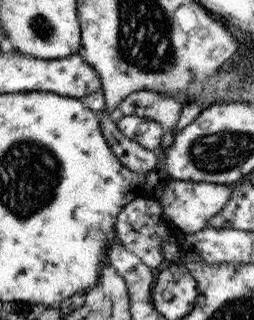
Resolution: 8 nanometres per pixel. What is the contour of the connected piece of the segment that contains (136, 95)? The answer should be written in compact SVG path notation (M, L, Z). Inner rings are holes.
M137 90L127 94L117 107L122 112L122 116L142 116L158 122L165 130L161 144L168 146L176 136L176 122L179 120L183 106L152 90Z

